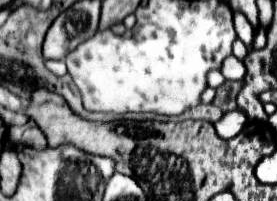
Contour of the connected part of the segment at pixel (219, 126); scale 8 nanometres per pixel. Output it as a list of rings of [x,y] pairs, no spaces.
[[[230,110],[230,112],[224,112],[224,116],[214,124],[216,126],[216,132],[220,138],[228,140],[228,138],[234,138],[246,124],[246,118],[240,110]]]

